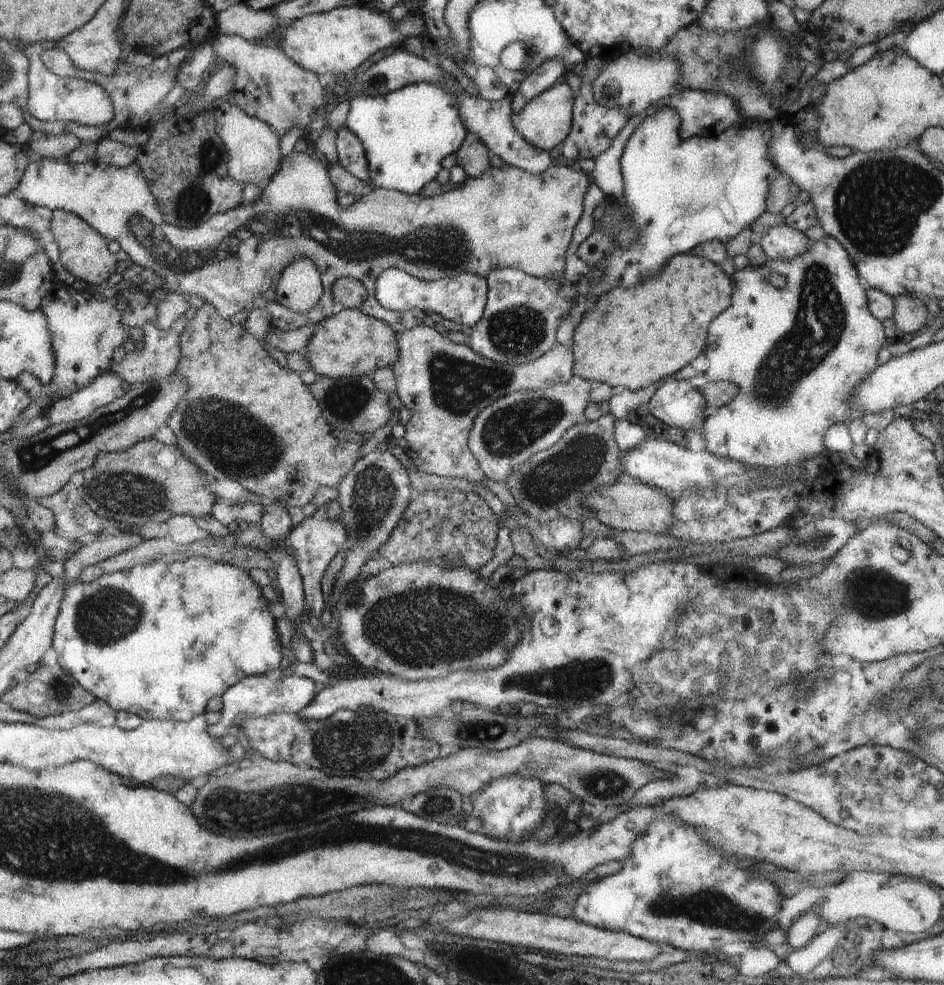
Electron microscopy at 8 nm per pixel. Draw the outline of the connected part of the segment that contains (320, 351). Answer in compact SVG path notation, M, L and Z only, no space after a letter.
M343 309L315 325L315 332L304 350L306 361L319 377L369 375L397 362L397 341L392 328L382 320L364 315L360 309Z

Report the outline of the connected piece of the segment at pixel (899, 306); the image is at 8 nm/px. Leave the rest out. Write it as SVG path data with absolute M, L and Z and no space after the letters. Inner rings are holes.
M896 296L892 318L900 336L917 338L918 331L924 328L928 320L928 309L916 296Z

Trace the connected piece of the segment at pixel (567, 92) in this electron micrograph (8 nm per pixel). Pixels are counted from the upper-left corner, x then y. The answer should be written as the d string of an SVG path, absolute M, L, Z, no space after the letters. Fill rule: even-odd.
M556 83L552 88L538 94L536 98L532 98L519 113L512 112L510 116L512 126L516 128L516 132L526 142L530 142L532 146L536 146L536 148L540 148L544 152L550 152L558 144L563 143L570 134L573 100L572 90L570 90L568 83Z

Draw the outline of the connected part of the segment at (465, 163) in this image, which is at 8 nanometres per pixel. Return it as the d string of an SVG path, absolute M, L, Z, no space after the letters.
M467 132L462 146L456 151L456 164L464 170L466 177L480 178L490 164L491 152L472 134Z

